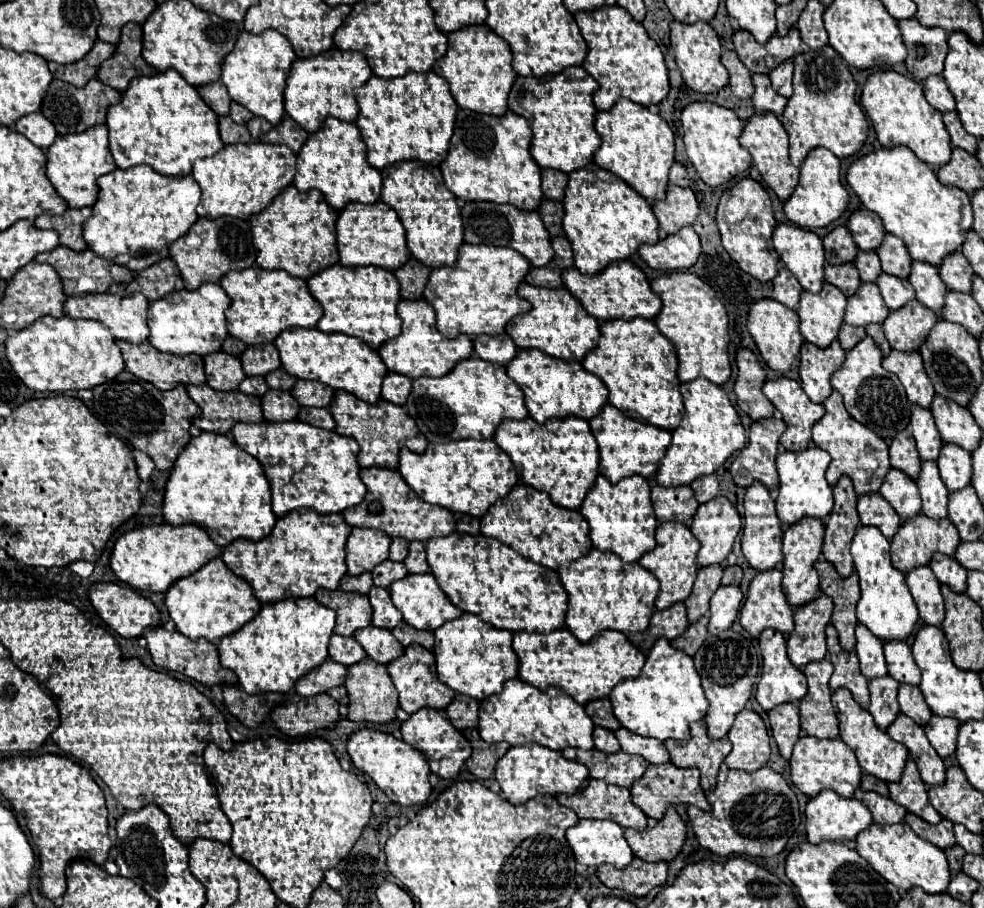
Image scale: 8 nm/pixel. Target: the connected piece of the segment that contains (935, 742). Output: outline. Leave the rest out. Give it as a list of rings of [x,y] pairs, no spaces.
[[[931,717],[931,721],[925,725],[925,735],[933,749],[939,753],[939,757],[949,757],[955,753],[957,747],[957,731],[959,721],[951,721],[949,717]]]

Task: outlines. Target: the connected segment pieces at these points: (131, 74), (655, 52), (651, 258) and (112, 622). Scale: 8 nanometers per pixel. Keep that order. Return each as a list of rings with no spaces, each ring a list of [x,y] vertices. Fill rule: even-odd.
[[[127,23],[121,31],[121,41],[115,47],[113,57],[109,57],[101,65],[97,79],[117,91],[125,91],[131,79],[141,75],[155,75],[157,71],[151,65],[147,65],[147,61],[141,57],[141,47],[143,47],[141,25]]]
[[[619,5],[575,13],[579,31],[587,43],[583,69],[599,83],[593,101],[599,111],[609,111],[619,97],[627,97],[643,107],[659,105],[669,93],[669,75],[659,45],[647,35],[645,27]]]
[[[687,227],[675,233],[675,237],[667,237],[657,245],[643,245],[639,255],[651,269],[659,271],[683,271],[697,263],[701,255],[699,235]]]
[[[97,583],[89,589],[89,597],[101,619],[117,631],[125,639],[139,639],[145,629],[149,627],[161,627],[161,615],[159,609],[139,593],[135,593],[131,587],[115,585],[115,583]]]

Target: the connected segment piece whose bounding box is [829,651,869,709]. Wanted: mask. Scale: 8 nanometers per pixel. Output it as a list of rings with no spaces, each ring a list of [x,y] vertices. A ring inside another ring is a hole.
[[[837,651],[833,653],[833,659],[837,663],[835,665],[835,671],[831,675],[831,681],[829,681],[829,687],[833,691],[837,689],[849,689],[853,699],[863,707],[867,709],[869,707],[869,689],[867,689],[867,679],[859,673],[859,659],[855,653],[847,653],[847,651]]]

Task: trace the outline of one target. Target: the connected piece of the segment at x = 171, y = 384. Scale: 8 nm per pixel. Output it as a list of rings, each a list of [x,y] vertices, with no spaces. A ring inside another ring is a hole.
[[[117,341],[121,355],[125,359],[125,367],[139,379],[153,383],[161,391],[175,389],[177,385],[203,385],[205,383],[205,373],[203,373],[203,357],[171,357],[167,353],[159,353],[151,343],[127,343],[127,341]]]

